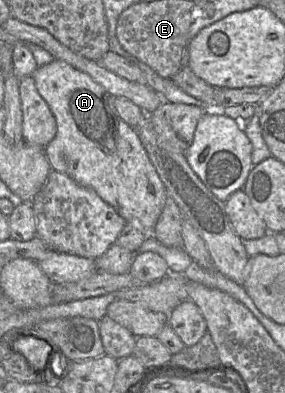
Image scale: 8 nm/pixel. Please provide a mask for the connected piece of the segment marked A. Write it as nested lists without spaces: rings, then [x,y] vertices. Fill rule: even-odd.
[[[54,59],[31,75],[57,124],[54,139],[44,147],[51,168],[95,191],[126,221],[153,235],[168,193],[137,131],[116,113],[111,96],[88,74]]]

